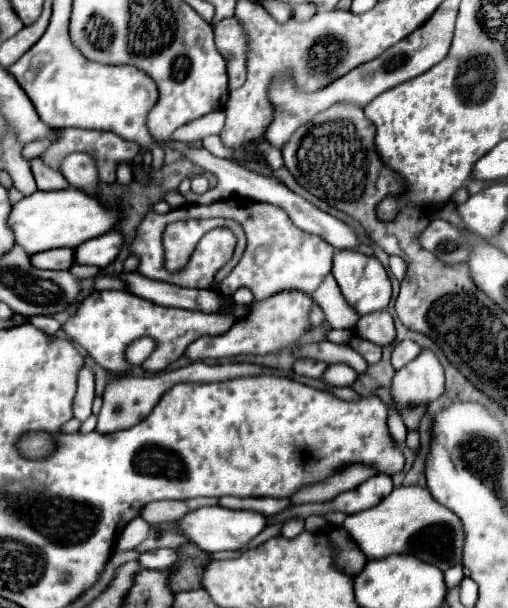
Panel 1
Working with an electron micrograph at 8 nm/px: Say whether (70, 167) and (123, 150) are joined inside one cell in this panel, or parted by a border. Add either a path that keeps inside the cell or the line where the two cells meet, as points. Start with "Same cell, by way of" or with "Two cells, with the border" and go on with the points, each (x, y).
Two cells, with the border (59, 170), (61, 159), (65, 155), (72, 152), (81, 152), (92, 157), (93, 161), (96, 161), (97, 173), (101, 181)

